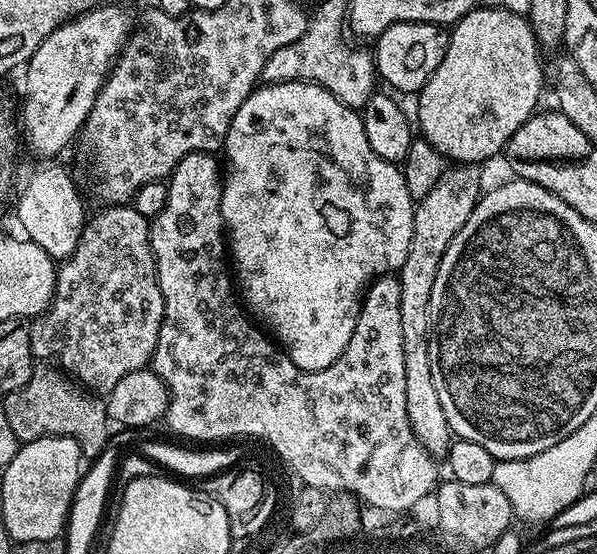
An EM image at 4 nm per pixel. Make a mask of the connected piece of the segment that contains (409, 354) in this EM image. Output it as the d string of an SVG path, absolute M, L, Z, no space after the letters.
M452 165L437 180L425 198L415 204L413 238L405 262L398 270L401 286L401 336L405 351L405 400L410 425L417 434L418 441L432 454L446 453L451 447L453 433L445 412L438 401L434 389L432 370L429 365L428 306L431 305L433 284L440 269L441 258L448 249L449 242L456 236L461 226L468 221L469 214L481 195L479 171L476 165Z

